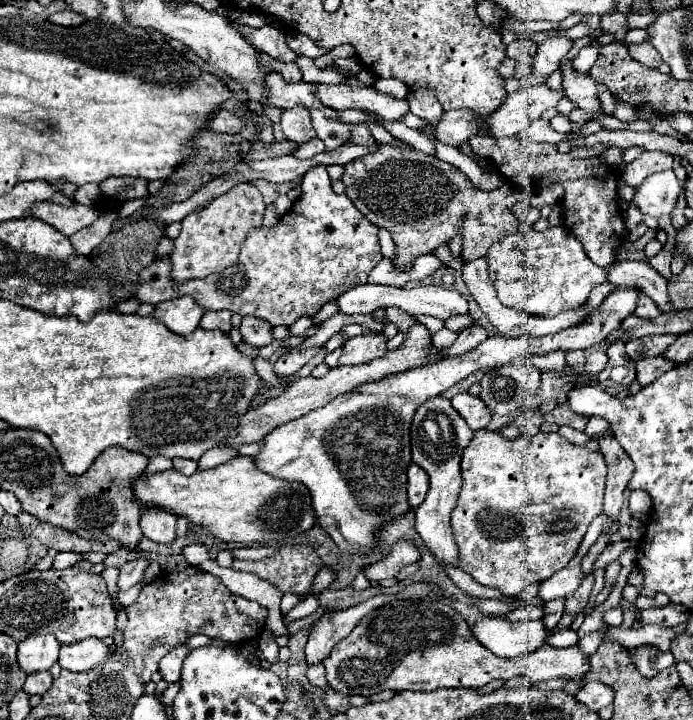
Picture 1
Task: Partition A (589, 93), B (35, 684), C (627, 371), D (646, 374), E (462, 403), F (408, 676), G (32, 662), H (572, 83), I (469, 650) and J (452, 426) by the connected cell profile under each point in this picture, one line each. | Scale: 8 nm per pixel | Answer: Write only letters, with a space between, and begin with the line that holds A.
A H
B
C
D
E
F I
G
J

